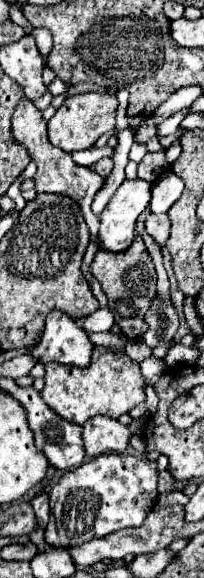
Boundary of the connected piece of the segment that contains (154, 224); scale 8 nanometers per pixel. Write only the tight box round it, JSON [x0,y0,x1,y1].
[146,215,170,245]

